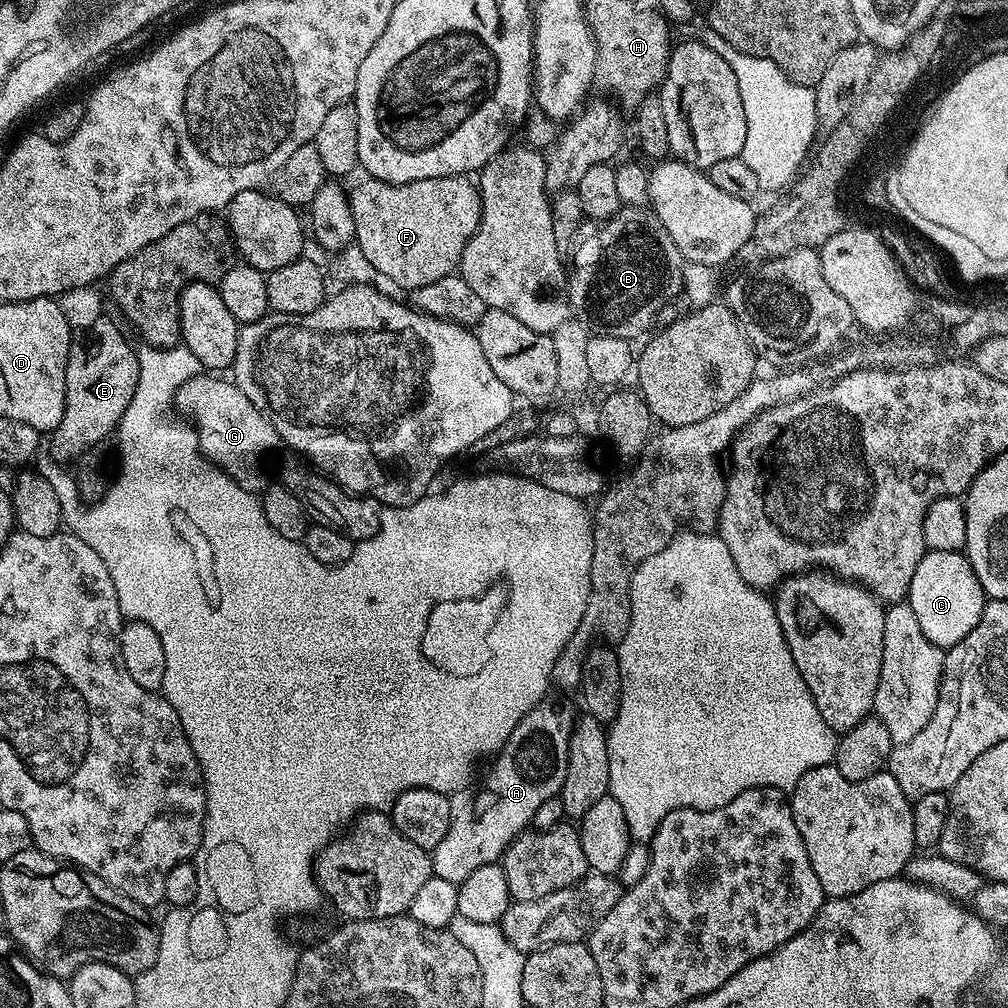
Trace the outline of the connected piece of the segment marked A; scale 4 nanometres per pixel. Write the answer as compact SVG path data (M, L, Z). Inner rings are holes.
M541 702L519 720L506 742L495 753L488 772L489 788L472 800L468 812L457 811L446 838L430 855L434 875L459 886L478 866L497 863L510 842L531 825L534 810L542 802L559 797L566 782L566 766L574 715L564 704Z

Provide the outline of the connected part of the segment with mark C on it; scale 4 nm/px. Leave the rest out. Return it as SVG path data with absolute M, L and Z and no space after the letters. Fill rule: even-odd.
M925 551L922 562L918 562L918 570L914 570L914 578L910 578L910 590L906 603L918 617L918 626L922 626L922 634L934 642L941 650L947 650L974 626L978 626L978 618L982 618L982 610L986 603L984 587L978 582L974 570L970 566L964 552Z

